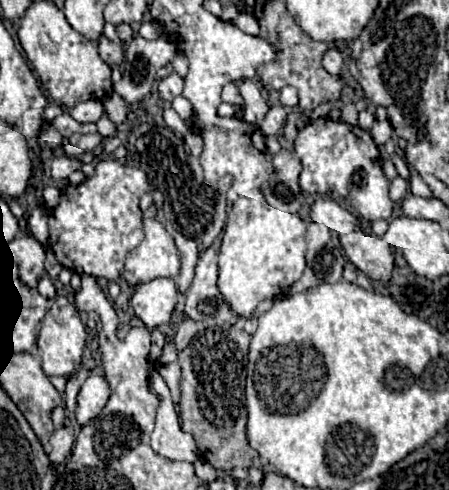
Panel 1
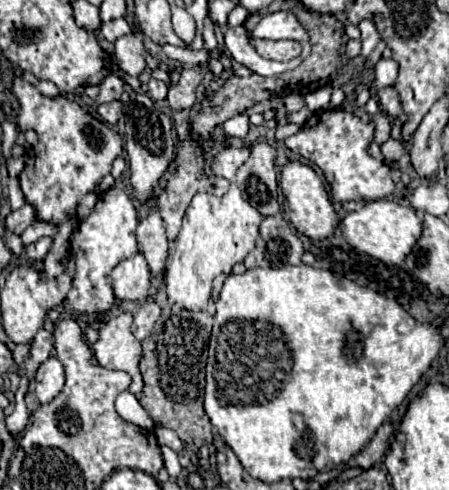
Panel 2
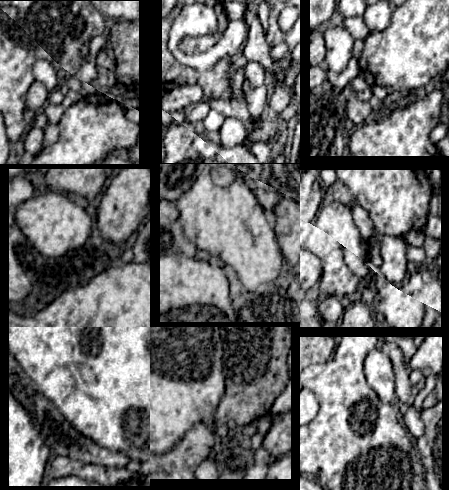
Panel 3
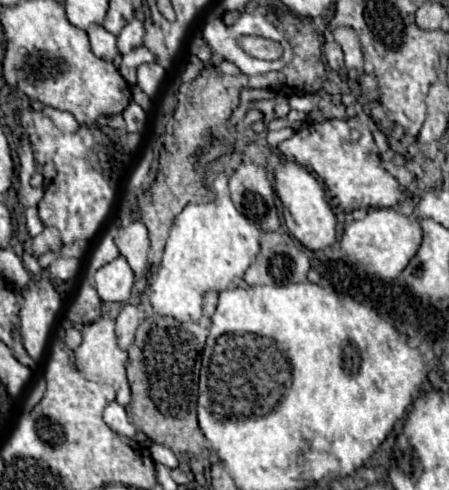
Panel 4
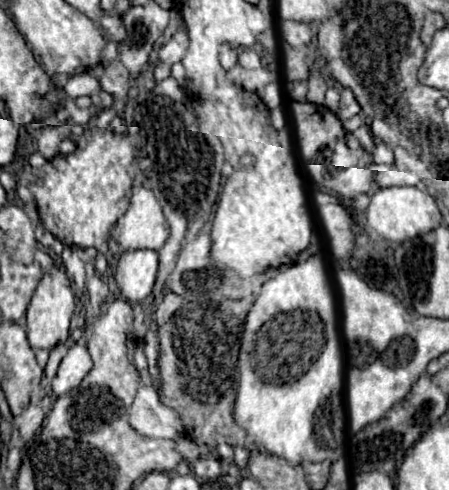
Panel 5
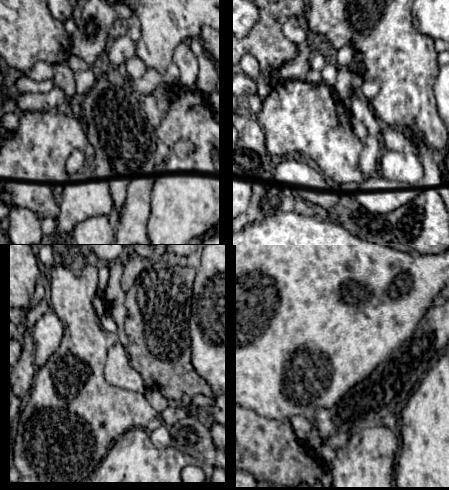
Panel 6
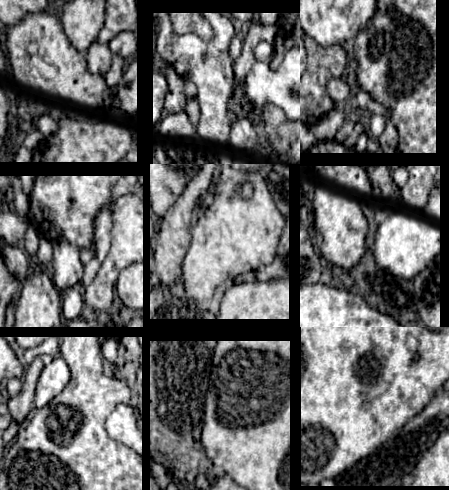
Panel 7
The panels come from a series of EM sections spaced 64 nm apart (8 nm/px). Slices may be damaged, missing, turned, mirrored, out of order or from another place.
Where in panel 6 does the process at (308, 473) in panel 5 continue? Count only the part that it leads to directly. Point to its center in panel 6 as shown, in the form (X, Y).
(302, 428)

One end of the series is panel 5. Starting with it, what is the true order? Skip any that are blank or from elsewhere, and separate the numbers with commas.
5, 1, 6, 7, 3, 2, 4

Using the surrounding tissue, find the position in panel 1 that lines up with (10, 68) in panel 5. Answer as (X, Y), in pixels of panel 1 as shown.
(19, 94)

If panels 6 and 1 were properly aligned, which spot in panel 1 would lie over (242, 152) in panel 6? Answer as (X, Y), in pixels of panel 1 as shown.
(274, 186)

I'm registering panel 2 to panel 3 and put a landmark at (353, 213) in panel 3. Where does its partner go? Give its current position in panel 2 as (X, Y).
(97, 202)

